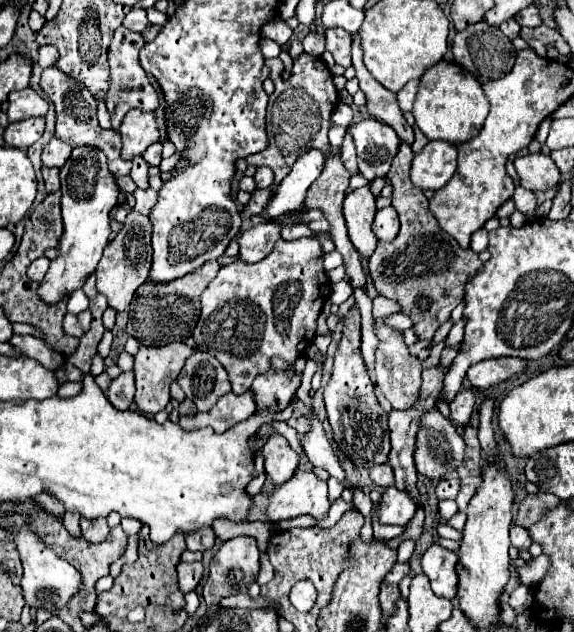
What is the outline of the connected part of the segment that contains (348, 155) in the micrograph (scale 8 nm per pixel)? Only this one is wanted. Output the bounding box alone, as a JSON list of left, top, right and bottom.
[340,131,358,175]

